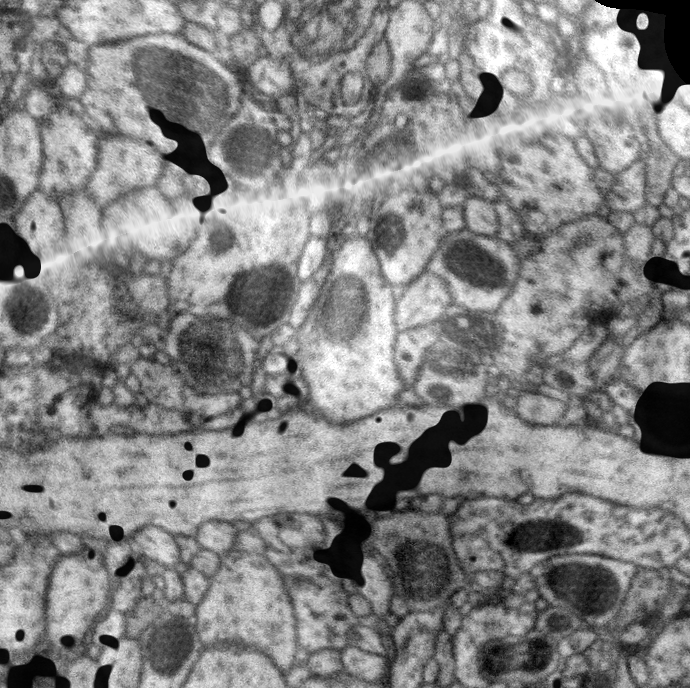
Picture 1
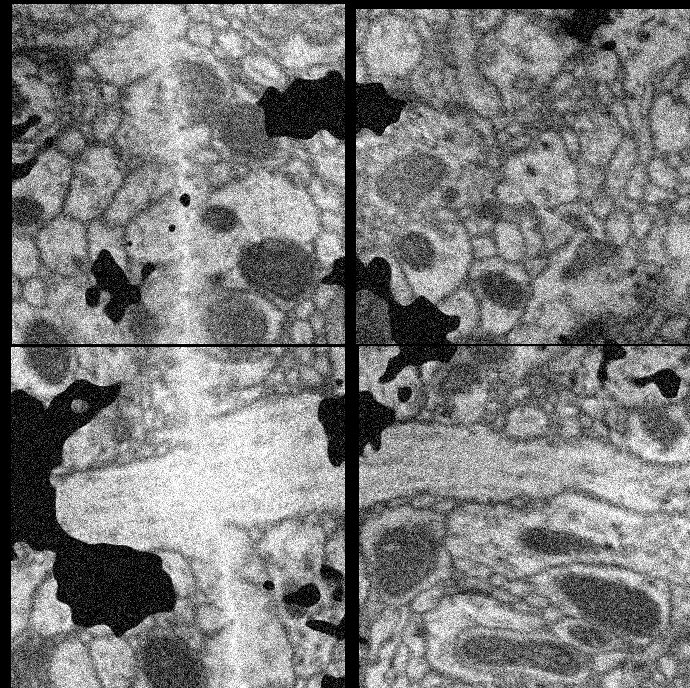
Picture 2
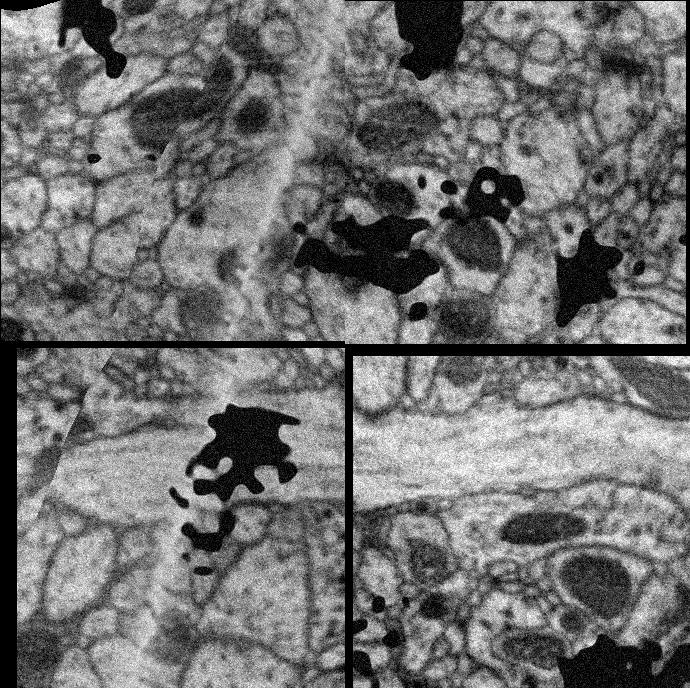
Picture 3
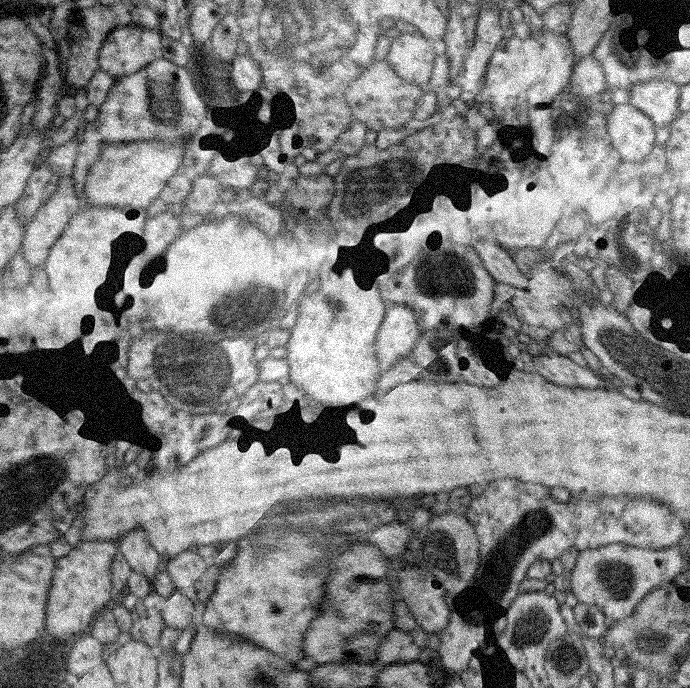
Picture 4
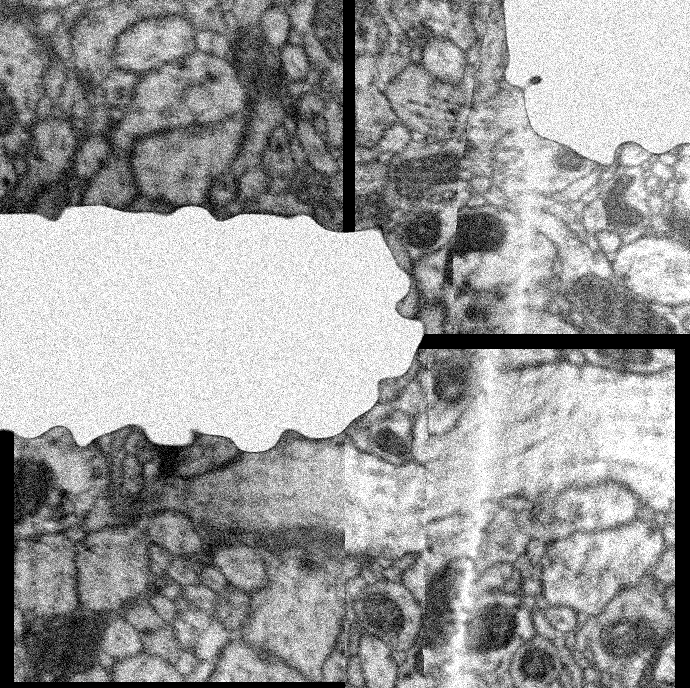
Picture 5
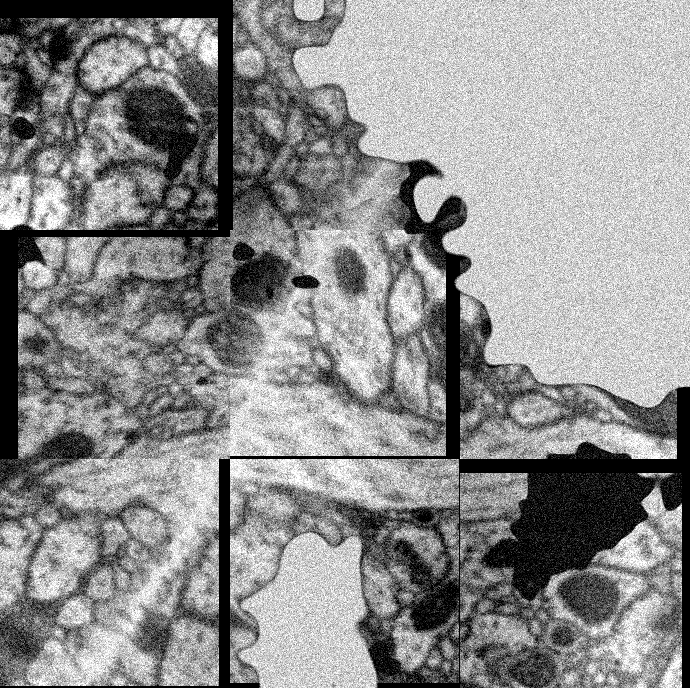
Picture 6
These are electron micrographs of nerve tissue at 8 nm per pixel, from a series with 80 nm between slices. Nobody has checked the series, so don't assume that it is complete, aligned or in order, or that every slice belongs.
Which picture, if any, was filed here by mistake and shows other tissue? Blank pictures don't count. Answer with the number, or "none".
none

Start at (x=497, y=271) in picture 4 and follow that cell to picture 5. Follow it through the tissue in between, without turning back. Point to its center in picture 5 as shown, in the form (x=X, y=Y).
(x=588, y=282)

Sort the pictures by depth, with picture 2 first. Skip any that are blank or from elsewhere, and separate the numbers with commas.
2, 1, 3, 6, 4, 5

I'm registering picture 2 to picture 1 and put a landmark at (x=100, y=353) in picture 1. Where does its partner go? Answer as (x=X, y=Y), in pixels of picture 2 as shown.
(x=128, y=379)

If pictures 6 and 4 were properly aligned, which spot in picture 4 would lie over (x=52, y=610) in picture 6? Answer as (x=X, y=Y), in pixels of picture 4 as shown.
(x=65, y=651)

